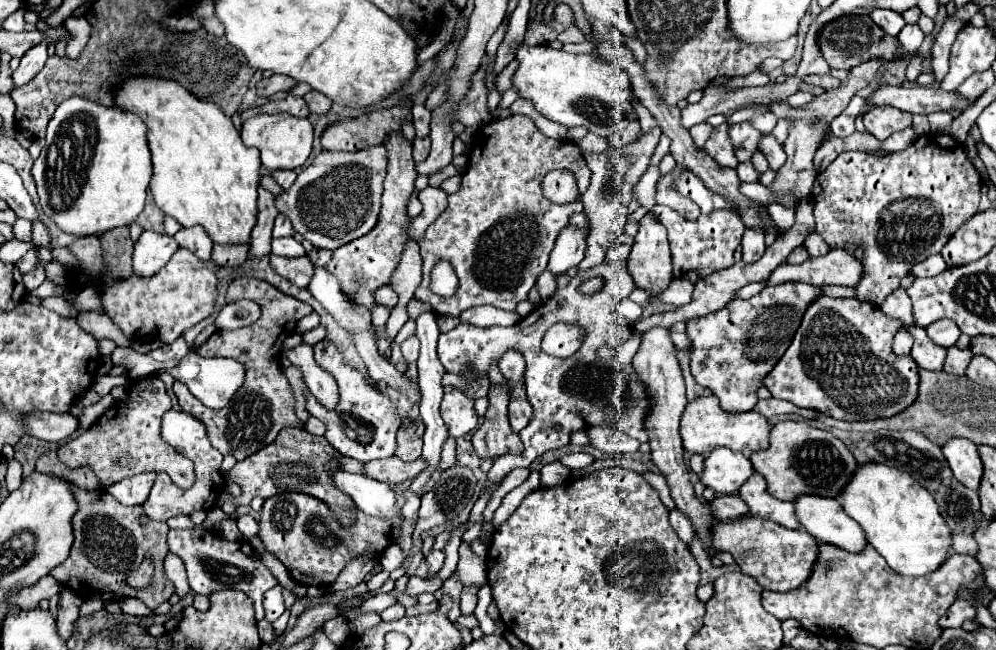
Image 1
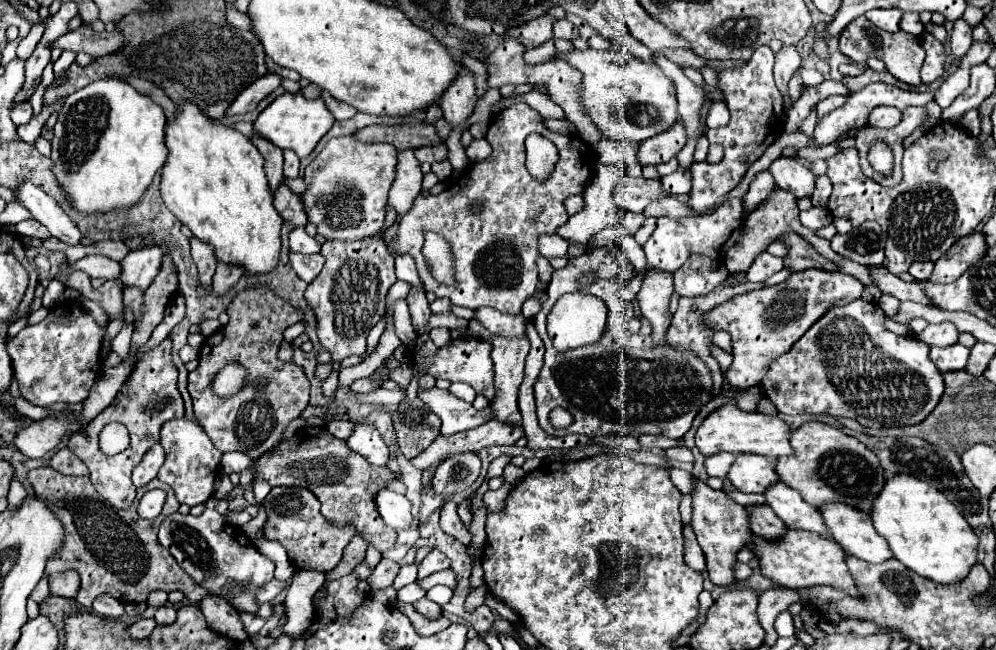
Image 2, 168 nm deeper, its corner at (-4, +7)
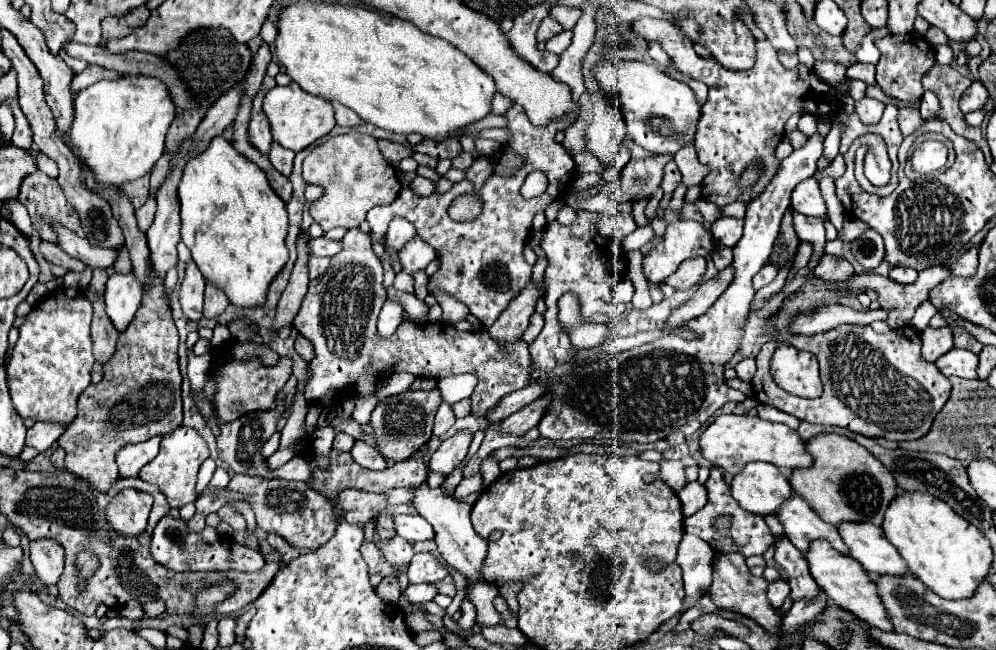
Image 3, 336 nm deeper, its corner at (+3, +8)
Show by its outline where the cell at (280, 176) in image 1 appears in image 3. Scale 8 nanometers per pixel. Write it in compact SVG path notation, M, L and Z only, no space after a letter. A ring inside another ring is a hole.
M272 142L272 150L270 150L270 156L268 156L268 158L270 158L272 166L274 166L280 174L290 176L290 172L292 172L292 160L294 160L294 152L292 152L292 150L288 150L288 148Z

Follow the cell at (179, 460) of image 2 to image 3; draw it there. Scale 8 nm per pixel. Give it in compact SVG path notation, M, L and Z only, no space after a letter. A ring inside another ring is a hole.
M178 426L170 434L162 436L160 454L140 470L140 478L144 478L150 484L156 484L166 494L168 504L172 508L182 508L184 504L194 502L198 498L196 496L196 474L198 474L200 464L208 456L210 456L210 452L208 452L204 438L194 428Z

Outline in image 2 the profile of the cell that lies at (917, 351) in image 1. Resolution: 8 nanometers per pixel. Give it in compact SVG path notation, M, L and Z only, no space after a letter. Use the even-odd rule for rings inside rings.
M955 343L955 345L945 347L945 349L931 347L931 359L941 373L963 371L967 367L969 355L971 355L971 351L967 347L963 347L961 343Z

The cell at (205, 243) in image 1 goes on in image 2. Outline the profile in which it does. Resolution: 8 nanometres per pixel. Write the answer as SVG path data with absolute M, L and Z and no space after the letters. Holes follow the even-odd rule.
M193 237L193 239L191 239L191 257L193 257L195 265L197 265L201 287L205 287L205 291L209 291L209 289L211 289L211 277L213 277L215 265L217 265L211 247Z

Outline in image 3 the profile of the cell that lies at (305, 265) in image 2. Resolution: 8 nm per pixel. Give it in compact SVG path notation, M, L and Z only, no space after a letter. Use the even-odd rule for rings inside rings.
M310 256L308 258L308 274L310 278L318 278L320 274L324 274L324 270L328 268L330 258L318 258L318 256Z

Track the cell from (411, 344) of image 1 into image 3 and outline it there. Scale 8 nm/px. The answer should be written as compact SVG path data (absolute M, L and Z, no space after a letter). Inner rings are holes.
M418 236L412 242L408 242L408 246L404 246L404 250L400 252L402 270L410 276L424 270L434 258L436 258L436 252L432 252L432 246L428 246L426 242L420 242Z

